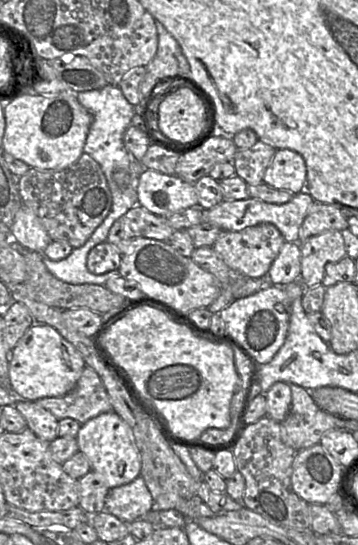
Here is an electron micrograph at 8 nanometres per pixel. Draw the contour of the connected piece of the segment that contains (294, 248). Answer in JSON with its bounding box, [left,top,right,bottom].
[267,242,301,286]

